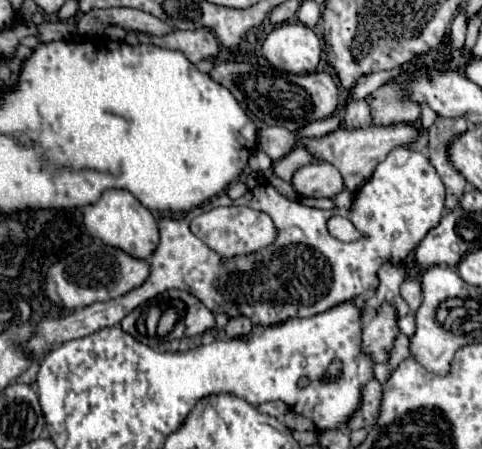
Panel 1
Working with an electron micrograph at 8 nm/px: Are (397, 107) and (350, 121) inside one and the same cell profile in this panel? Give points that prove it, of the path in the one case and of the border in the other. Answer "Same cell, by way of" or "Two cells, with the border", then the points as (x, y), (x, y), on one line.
Two cells, with the border (366, 99), (367, 104), (370, 106), (370, 113), (373, 125)

